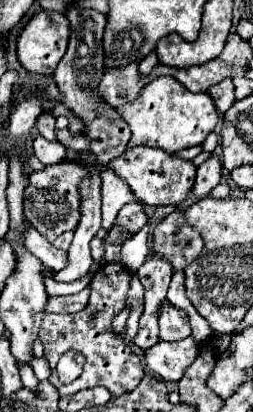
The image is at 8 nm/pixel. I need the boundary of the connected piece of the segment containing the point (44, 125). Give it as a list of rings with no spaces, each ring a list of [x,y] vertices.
[[[41,114],[37,120],[37,130],[41,132],[41,136],[45,136],[49,142],[57,142],[55,136],[55,118],[49,114]]]

